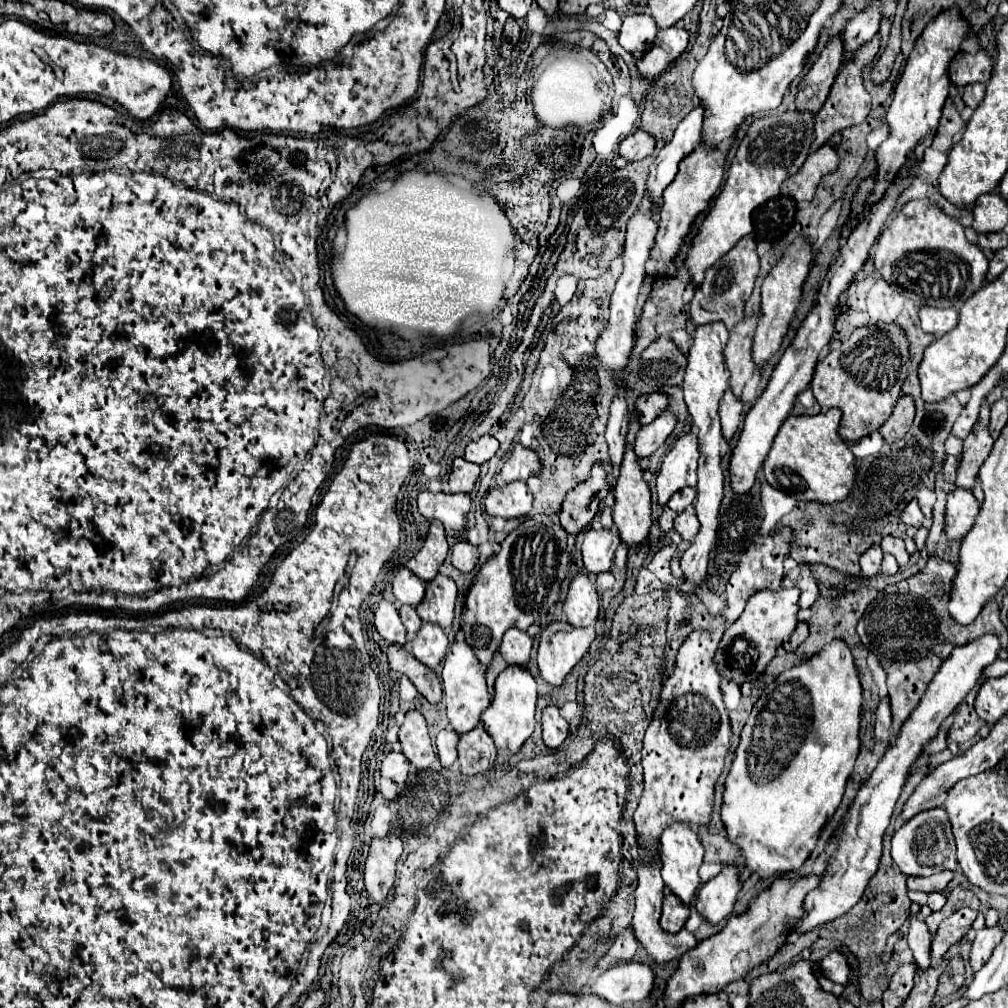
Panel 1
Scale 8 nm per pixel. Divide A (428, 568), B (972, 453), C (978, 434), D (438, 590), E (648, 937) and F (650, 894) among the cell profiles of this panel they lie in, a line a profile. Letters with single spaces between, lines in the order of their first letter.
A
B C
D
E F

